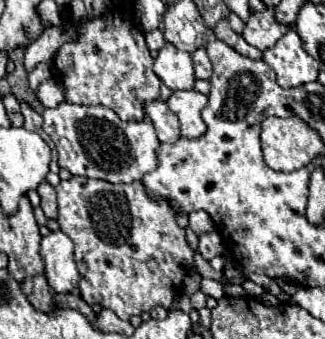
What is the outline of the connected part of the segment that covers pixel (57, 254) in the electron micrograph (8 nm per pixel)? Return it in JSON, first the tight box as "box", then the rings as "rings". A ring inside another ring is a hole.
{"box":[41,230,79,292],"rings":[[[61,230],[49,232],[41,240],[45,276],[55,292],[71,292],[79,284],[79,272],[73,258],[73,242]]]}

